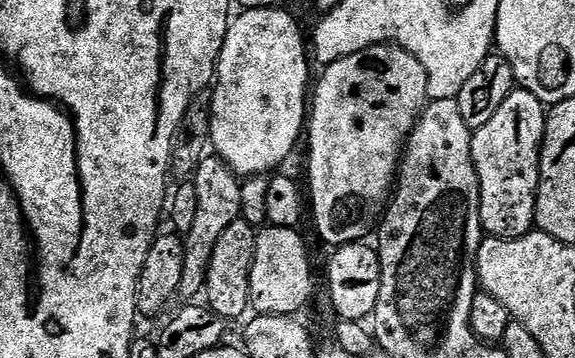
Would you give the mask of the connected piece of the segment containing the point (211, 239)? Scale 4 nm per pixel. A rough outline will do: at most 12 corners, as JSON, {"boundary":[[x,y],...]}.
{"boundary":[[217,156],[194,169],[181,297],[206,289],[220,235],[241,218],[239,175]]}

